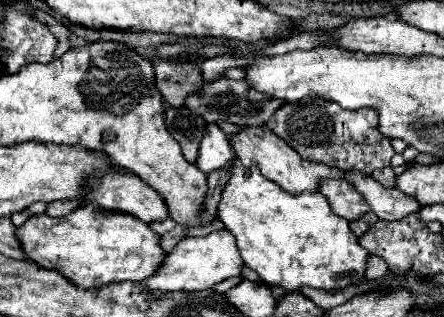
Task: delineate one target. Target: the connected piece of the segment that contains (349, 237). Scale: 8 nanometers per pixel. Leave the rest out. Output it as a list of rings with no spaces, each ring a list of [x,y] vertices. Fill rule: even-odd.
[[[235,164],[217,216],[237,238],[237,248],[245,264],[269,286],[283,288],[285,292],[297,292],[303,286],[343,290],[365,280],[369,252],[359,244],[349,222],[333,212],[321,192],[291,196],[267,180],[259,168]]]

